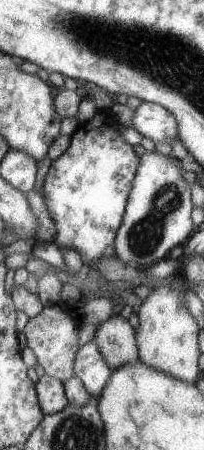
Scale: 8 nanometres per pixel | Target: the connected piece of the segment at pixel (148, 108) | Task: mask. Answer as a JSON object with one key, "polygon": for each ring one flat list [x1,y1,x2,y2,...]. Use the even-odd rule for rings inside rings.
{"polygon":[[141,102,134,110,133,128,143,137,157,143,172,143,178,137,176,117,162,105,151,102]]}

